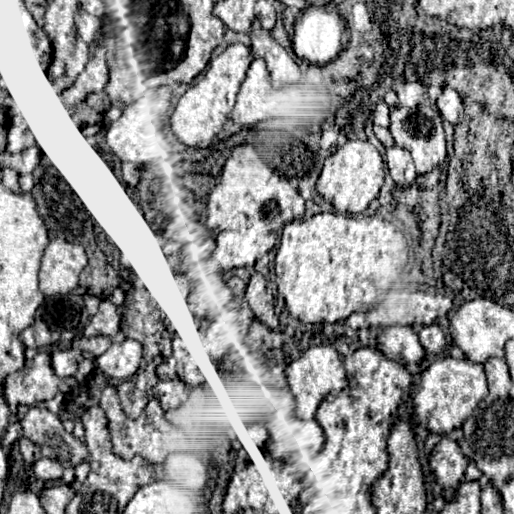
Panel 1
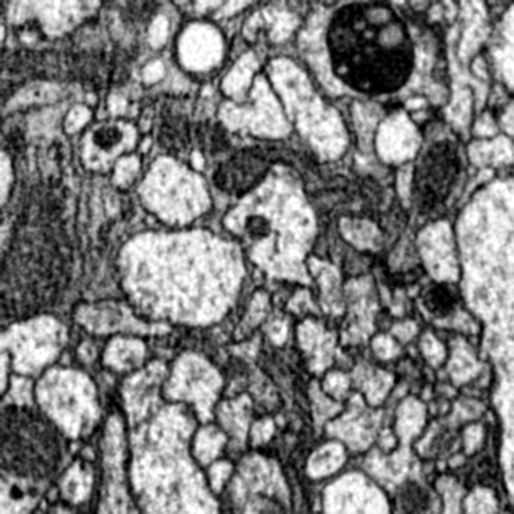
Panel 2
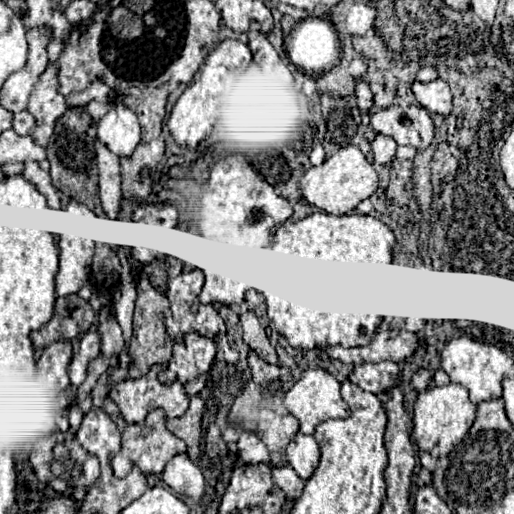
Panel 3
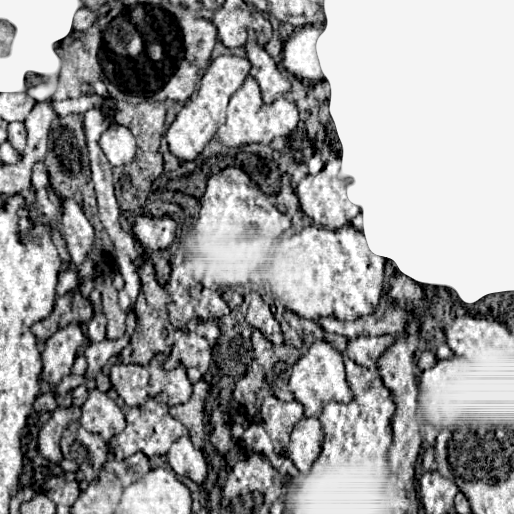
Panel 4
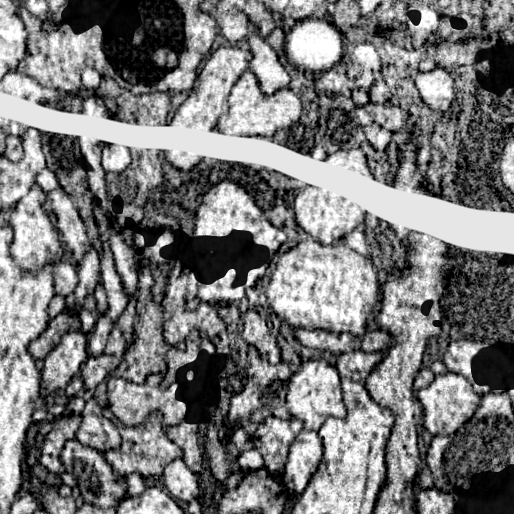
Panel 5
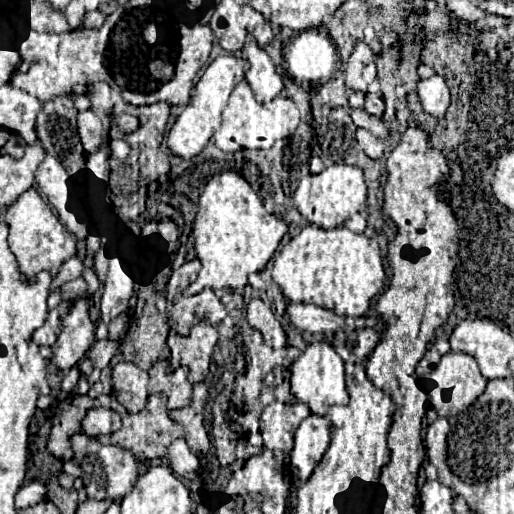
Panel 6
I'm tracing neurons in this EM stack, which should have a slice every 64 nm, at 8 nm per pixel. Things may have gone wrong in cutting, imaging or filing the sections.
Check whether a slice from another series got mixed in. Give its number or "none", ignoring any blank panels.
none

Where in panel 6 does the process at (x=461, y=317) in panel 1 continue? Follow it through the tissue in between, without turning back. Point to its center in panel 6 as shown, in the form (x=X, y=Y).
(x=493, y=347)

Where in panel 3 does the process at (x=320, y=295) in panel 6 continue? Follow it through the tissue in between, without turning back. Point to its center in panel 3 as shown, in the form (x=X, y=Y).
(x=323, y=254)

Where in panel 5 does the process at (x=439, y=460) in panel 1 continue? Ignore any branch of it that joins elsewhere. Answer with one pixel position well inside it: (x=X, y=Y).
(x=435, y=506)

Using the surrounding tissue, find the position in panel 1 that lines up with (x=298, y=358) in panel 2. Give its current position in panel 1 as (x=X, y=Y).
(x=224, y=363)

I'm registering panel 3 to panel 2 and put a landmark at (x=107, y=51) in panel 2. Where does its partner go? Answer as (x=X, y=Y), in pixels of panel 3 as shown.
(x=409, y=37)

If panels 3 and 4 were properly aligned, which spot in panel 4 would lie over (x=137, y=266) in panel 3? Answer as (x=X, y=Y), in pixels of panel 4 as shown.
(x=139, y=256)

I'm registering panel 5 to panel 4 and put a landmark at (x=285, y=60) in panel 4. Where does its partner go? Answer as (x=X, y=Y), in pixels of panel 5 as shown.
(x=287, y=51)

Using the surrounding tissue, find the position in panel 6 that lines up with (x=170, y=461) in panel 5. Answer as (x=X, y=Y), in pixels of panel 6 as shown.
(x=175, y=441)

